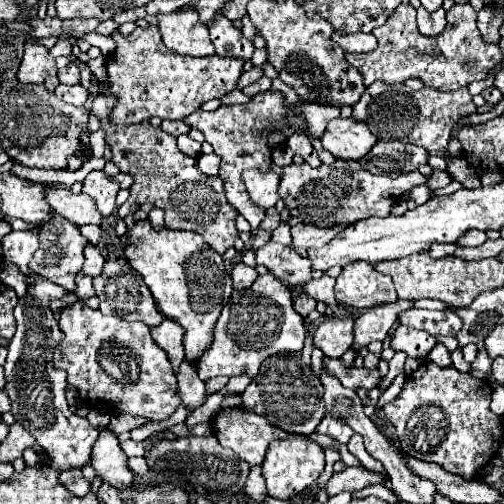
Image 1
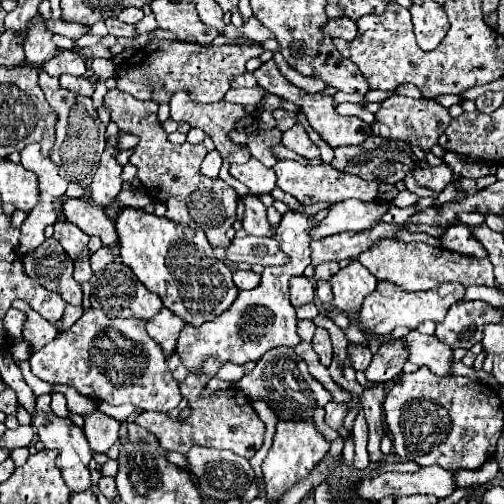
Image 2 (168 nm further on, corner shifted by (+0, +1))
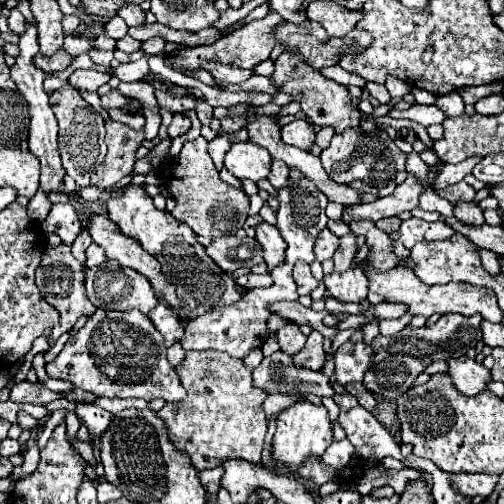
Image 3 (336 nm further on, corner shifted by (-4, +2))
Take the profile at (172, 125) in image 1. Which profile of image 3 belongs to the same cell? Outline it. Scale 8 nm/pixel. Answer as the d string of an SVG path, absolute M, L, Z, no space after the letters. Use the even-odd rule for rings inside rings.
M173 113L173 121L169 125L169 137L173 139L177 135L183 135L189 131L189 127L191 127L191 121L185 113Z

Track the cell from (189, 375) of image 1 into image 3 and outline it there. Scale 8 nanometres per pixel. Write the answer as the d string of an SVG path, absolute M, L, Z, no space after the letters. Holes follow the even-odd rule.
M175 343L175 345L167 351L167 357L169 357L169 363L171 363L173 367L181 365L181 363L183 363L183 359L185 359L185 351L183 351L181 343Z

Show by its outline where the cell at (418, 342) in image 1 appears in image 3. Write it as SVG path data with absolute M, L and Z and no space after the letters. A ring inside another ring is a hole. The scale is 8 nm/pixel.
M471 357L447 359L447 375L463 395L477 395L491 379L489 371Z

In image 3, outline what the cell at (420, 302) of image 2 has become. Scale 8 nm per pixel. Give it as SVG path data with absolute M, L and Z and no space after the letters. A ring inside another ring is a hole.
M395 267L385 273L365 271L369 275L369 291L381 295L389 303L405 303L409 315L443 315L443 313L461 313L461 315L475 315L481 313L487 321L501 323L503 311L497 305L495 291L487 287L475 287L471 283L447 283L447 285L425 285L409 267Z

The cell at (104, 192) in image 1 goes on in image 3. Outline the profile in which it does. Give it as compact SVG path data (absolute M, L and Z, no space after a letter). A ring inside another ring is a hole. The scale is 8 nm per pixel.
M107 121L105 143L109 147L105 161L97 167L91 177L91 185L97 189L115 187L123 177L131 175L135 163L135 151L143 141L143 131L133 131L123 123Z

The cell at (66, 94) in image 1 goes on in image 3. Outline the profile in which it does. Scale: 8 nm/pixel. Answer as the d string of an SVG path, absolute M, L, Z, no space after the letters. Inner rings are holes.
M77 69L77 71L71 73L69 83L71 83L75 89L79 89L79 91L97 91L97 89L99 89L101 85L105 85L109 79L111 79L111 75L101 73L101 71L97 71L97 69L87 69L87 71Z

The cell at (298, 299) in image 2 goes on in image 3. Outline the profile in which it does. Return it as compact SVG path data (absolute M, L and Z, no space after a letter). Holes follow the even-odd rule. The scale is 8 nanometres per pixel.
M297 263L297 265L295 265L293 279L295 279L295 283L297 283L297 293L299 293L299 295L309 295L309 293L319 285L319 281L311 275L307 263Z

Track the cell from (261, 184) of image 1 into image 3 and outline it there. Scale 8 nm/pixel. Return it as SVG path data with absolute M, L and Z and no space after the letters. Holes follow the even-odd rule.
M235 143L225 155L225 169L239 177L239 179L249 179L253 183L267 179L271 173L271 157L269 151L247 143Z

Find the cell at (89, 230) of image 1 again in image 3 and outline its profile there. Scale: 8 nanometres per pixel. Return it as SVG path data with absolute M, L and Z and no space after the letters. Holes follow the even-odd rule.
M91 243L89 247L87 247L87 267L97 267L97 265L101 265L105 261L105 253L103 253L103 249L97 245L97 243Z

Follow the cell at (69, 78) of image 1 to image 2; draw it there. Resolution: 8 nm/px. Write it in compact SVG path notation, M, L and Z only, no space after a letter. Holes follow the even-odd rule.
M61 50L55 54L47 64L43 64L41 70L45 70L49 76L61 76L61 74L73 74L83 76L85 74L85 58L77 54L75 50Z

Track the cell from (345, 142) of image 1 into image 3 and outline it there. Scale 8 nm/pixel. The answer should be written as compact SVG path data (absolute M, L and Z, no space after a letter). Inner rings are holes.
M291 51L281 53L275 59L275 71L269 79L275 83L275 87L281 93L287 93L287 95L291 95L293 101L299 101L301 111L307 115L307 119L311 123L315 123L319 127L331 127L331 129L335 129L335 133L343 133L347 129L361 127L361 115L357 109L351 107L349 91L343 85L323 77L317 69L307 65L303 61L303 57L299 57L297 53L291 53Z

